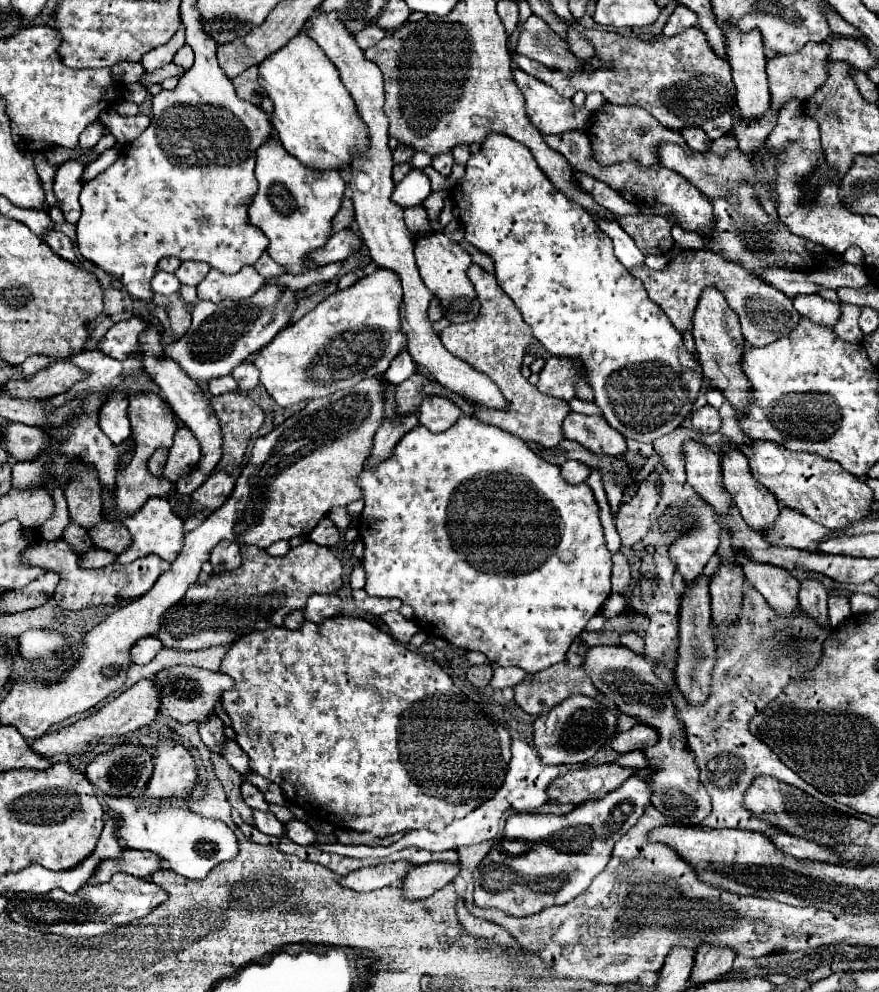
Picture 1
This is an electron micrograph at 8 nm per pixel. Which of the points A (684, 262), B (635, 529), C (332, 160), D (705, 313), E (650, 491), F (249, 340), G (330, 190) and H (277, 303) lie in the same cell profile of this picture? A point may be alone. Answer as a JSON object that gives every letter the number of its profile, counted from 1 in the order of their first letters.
{"A":1,"B":2,"C":3,"D":4,"E":2,"F":5,"G":6,"H":5}

